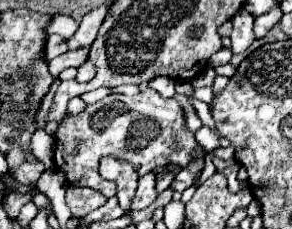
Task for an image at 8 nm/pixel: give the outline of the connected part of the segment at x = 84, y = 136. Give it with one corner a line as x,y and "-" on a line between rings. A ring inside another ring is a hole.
146,89
134,97
108,95
70,119
66,119
56,133
56,165
66,173
70,185
88,185
104,197
116,195
116,183
106,181
98,173
102,155
122,157
132,163
139,176
168,163
180,169
188,167
198,155
194,133
184,123
184,111
176,99
164,99
154,89
-
78,143
78,145
76,145

